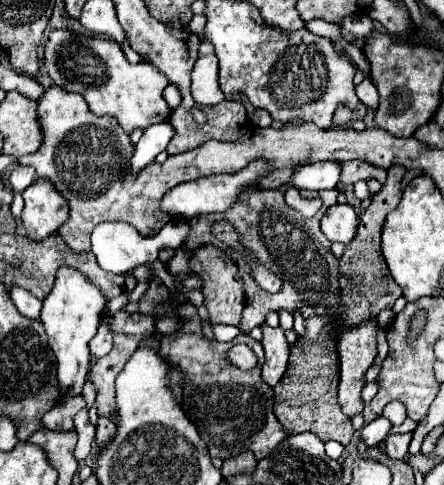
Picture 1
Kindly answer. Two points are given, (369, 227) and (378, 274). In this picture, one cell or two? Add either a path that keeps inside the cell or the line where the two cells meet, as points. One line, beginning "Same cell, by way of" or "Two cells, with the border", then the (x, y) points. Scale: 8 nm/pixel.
Same cell, by way of (372, 257)

